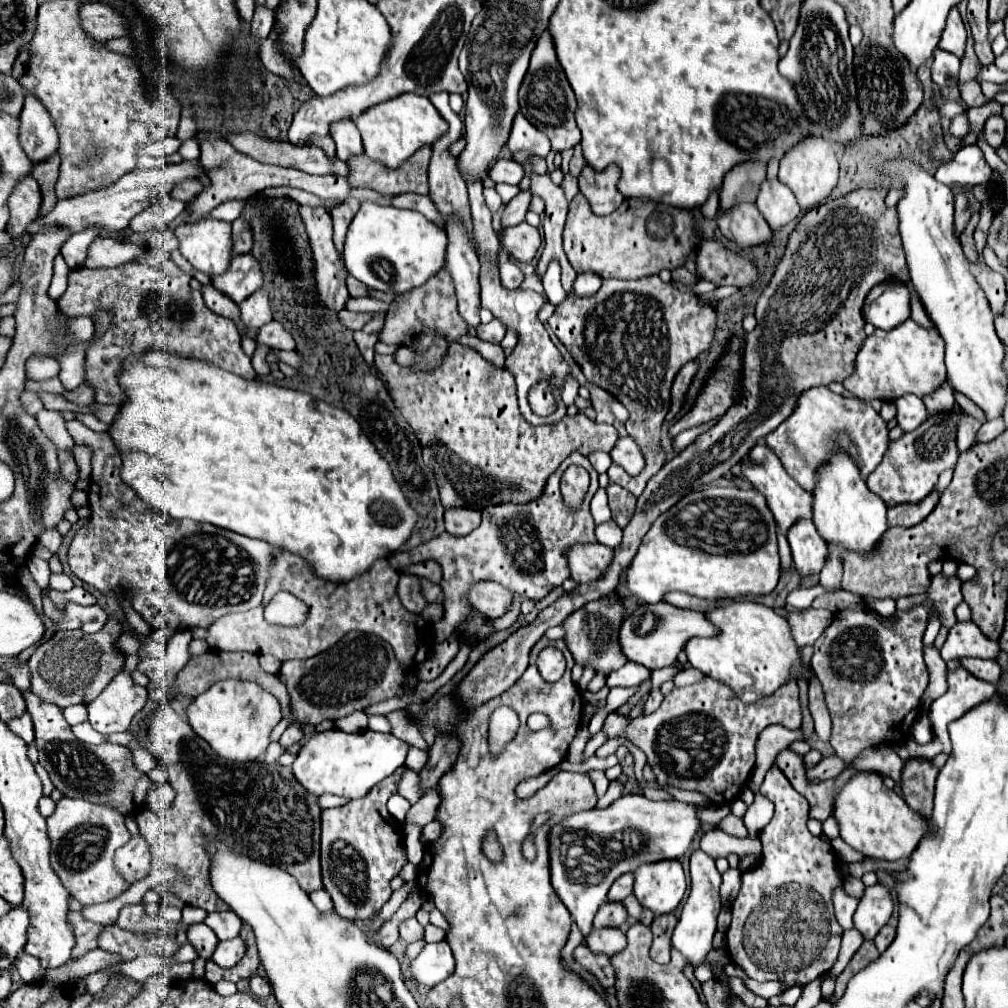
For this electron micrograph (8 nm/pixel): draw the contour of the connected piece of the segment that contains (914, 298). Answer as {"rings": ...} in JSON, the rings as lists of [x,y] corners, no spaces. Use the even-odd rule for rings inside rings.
{"rings":[[[910,291],[910,317],[912,317],[918,325],[922,325],[922,327],[934,327],[934,323],[930,321],[930,317],[928,317],[928,313],[926,313],[920,297],[918,297],[914,291]]]}

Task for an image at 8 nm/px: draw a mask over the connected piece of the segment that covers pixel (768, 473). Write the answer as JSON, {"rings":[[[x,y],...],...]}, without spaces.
{"rings":[[[758,443],[756,447],[752,447],[752,451],[748,453],[748,457],[740,463],[742,465],[742,473],[744,477],[760,491],[766,495],[768,507],[772,509],[776,523],[782,531],[782,535],[788,533],[788,529],[800,521],[800,519],[812,519],[812,495],[804,489],[800,489],[800,485],[784,471],[780,459],[776,457],[776,453],[772,449],[768,449],[764,443]]]}

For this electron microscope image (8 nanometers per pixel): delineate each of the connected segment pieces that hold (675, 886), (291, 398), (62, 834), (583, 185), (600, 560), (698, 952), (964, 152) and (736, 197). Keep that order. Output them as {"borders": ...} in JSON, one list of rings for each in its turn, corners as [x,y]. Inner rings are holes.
{"borders":[[[[656,861],[652,865],[640,865],[640,869],[636,869],[636,873],[634,873],[636,899],[644,907],[654,911],[656,915],[674,911],[678,907],[678,903],[682,901],[684,891],[686,891],[686,877],[684,877],[684,869],[682,869],[680,861]]],[[[144,353],[140,357],[130,357],[124,363],[124,371],[120,373],[120,383],[128,395],[128,403],[122,405],[120,417],[110,425],[108,433],[116,441],[116,447],[122,451],[122,475],[124,481],[138,493],[142,501],[148,505],[168,513],[172,519],[192,519],[196,523],[212,523],[216,527],[240,533],[250,539],[262,539],[278,549],[286,549],[298,557],[302,557],[318,579],[326,579],[332,583],[348,583],[350,579],[368,571],[376,559],[390,557],[404,545],[412,529],[418,521],[416,509],[408,503],[402,493],[396,477],[392,475],[390,463],[376,451],[372,441],[364,435],[360,423],[344,409],[328,405],[324,401],[314,399],[308,393],[278,387],[276,383],[266,381],[244,381],[234,373],[224,373],[214,365],[204,365],[204,361],[186,361],[184,357],[168,357],[166,353]]],[[[64,797],[52,817],[46,821],[48,837],[50,837],[50,865],[60,877],[66,891],[80,901],[82,905],[106,903],[118,897],[128,889],[114,871],[114,853],[118,847],[126,845],[130,833],[124,825],[124,817],[108,805],[88,803],[84,799],[68,799]]],[[[610,165],[606,171],[598,173],[592,167],[584,167],[578,175],[578,189],[588,199],[596,215],[610,215],[624,201],[622,193],[616,189],[620,171],[616,165]]],[[[596,543],[596,545],[574,545],[568,551],[570,573],[578,583],[590,583],[604,575],[608,565],[612,565],[614,551]]],[[[696,849],[690,857],[690,895],[686,905],[682,907],[682,915],[678,919],[678,925],[674,929],[672,935],[672,945],[684,953],[684,957],[688,957],[692,967],[698,967],[704,963],[706,955],[712,949],[712,937],[716,933],[716,917],[722,909],[722,901],[720,901],[720,883],[722,877],[714,865],[714,859],[708,857],[704,851]]],[[[966,145],[954,155],[950,163],[944,163],[940,169],[937,169],[934,177],[946,185],[960,183],[960,185],[974,187],[974,185],[988,183],[990,175],[992,175],[992,169],[986,163],[980,147]]],[[[744,163],[736,169],[732,169],[726,179],[724,185],[720,189],[720,211],[728,211],[730,207],[738,205],[738,203],[754,203],[758,197],[758,189],[760,183],[766,179],[766,165],[758,163]],[[750,187],[748,193],[744,193],[744,189]]]]}

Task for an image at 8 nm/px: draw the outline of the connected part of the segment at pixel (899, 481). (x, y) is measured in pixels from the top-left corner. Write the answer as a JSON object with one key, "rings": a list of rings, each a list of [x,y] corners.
{"rings":[[[958,411],[932,415],[916,431],[904,433],[898,441],[892,441],[888,451],[884,453],[882,463],[876,467],[874,473],[868,475],[868,489],[876,493],[888,507],[922,501],[936,487],[940,473],[956,465],[956,421]]]}

